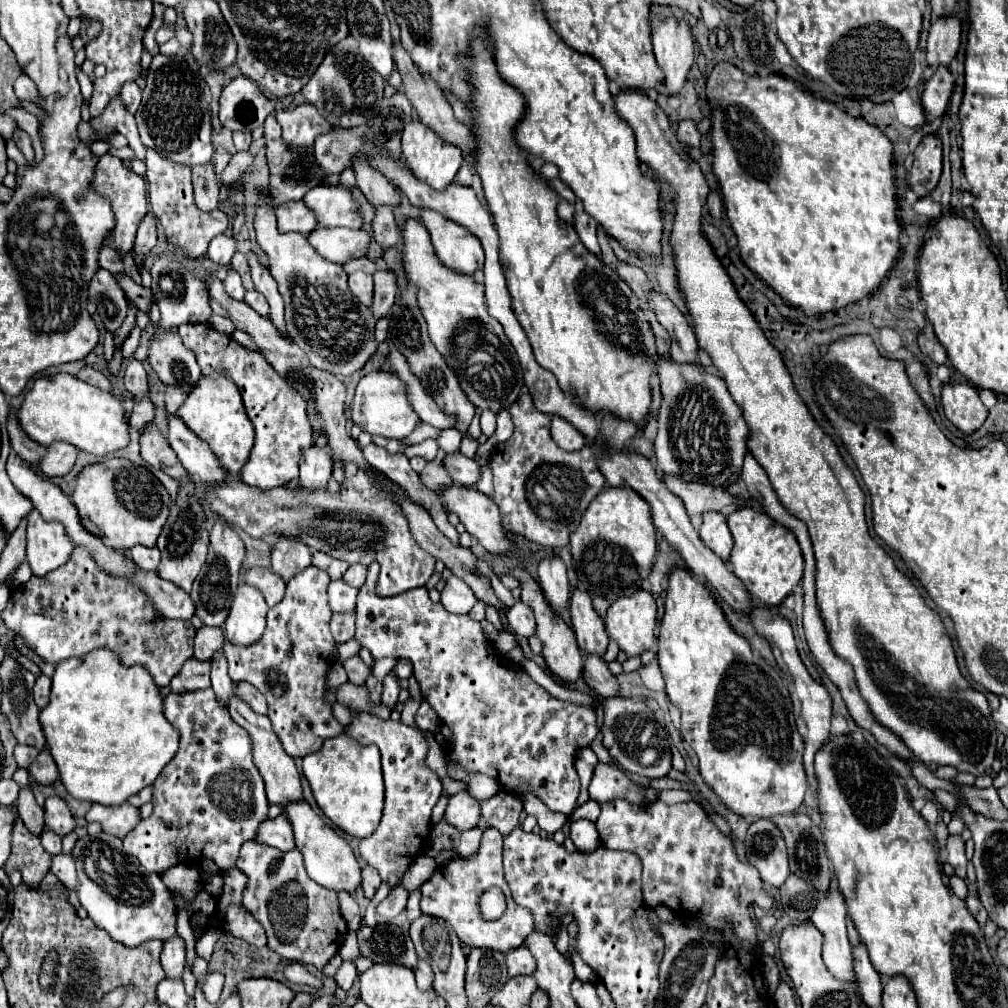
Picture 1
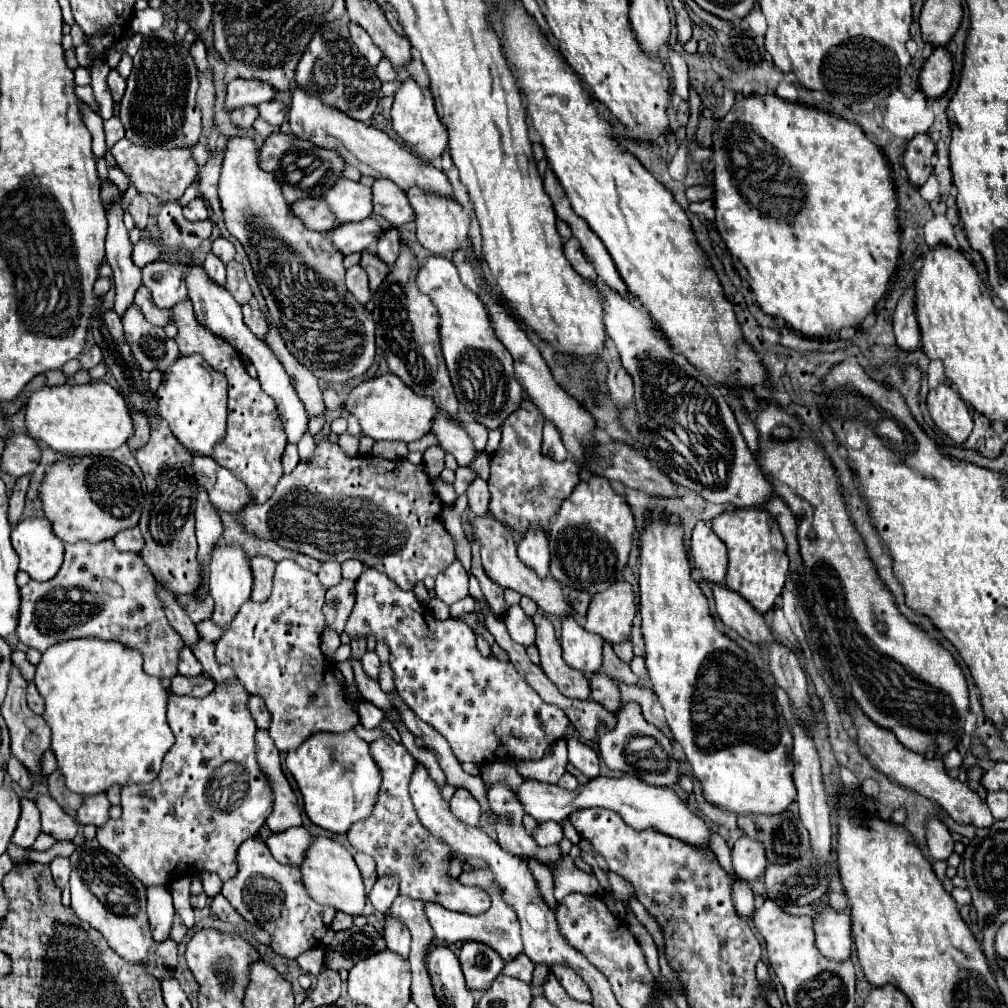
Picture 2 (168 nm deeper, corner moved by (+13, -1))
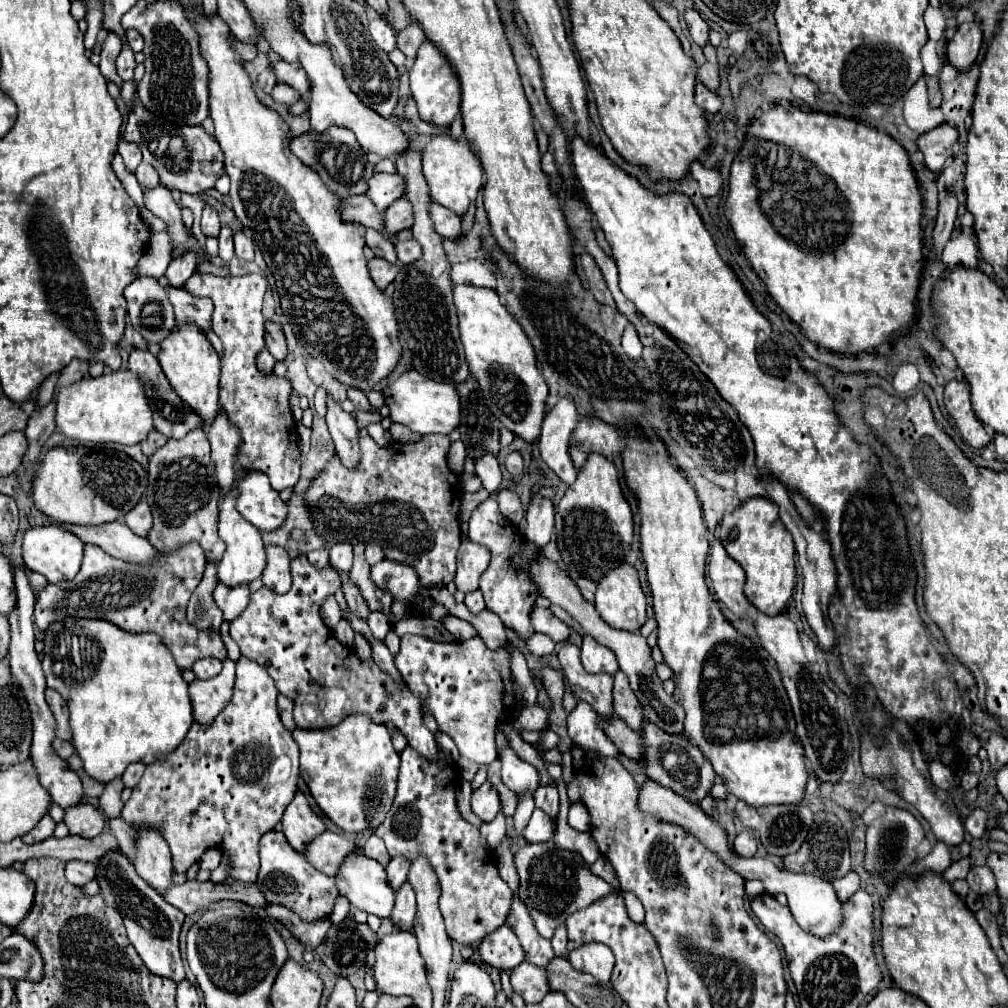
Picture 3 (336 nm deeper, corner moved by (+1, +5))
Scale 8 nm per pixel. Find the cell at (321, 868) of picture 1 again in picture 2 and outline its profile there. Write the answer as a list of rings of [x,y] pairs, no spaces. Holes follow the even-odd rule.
[[[316,837],[312,841],[312,847],[308,849],[306,861],[300,867],[302,877],[304,877],[304,887],[310,893],[310,897],[322,905],[332,905],[338,911],[344,911],[352,917],[362,915],[366,903],[368,903],[368,893],[364,889],[362,873],[358,865],[354,863],[352,853],[342,847],[338,841],[328,839],[328,837]]]

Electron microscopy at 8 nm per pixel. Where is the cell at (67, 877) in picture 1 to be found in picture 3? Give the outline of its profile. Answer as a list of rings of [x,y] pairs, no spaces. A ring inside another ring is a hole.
[[[68,861],[66,863],[66,879],[72,883],[72,885],[86,885],[88,881],[94,879],[94,873],[96,873],[96,867],[94,863],[86,863],[86,861]]]

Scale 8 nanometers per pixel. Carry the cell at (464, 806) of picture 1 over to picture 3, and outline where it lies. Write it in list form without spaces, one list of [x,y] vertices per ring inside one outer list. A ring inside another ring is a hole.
[[[486,781],[482,787],[472,791],[470,799],[472,811],[482,819],[482,821],[492,821],[498,811],[500,811],[500,801],[498,801],[498,791]]]

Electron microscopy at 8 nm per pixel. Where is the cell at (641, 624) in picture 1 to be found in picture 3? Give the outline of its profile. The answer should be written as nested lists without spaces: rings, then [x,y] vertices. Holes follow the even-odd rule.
[[[622,563],[620,567],[616,567],[616,571],[604,575],[604,579],[600,579],[598,583],[594,607],[610,627],[624,631],[640,631],[640,627],[648,617],[646,617],[646,595],[640,587],[638,571],[632,565]]]

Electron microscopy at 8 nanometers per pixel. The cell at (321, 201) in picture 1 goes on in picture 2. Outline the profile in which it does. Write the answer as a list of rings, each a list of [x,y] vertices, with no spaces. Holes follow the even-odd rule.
[[[338,181],[328,193],[326,201],[340,223],[362,221],[372,215],[372,189],[358,181]]]

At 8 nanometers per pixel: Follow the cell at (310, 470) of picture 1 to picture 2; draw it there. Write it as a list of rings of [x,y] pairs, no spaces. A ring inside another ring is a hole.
[[[186,263],[186,285],[188,285],[188,297],[192,299],[194,303],[194,311],[196,311],[196,317],[200,319],[200,323],[204,323],[210,331],[214,331],[216,335],[220,335],[222,339],[226,339],[228,343],[232,343],[240,353],[242,357],[250,359],[250,363],[258,369],[258,379],[260,379],[260,385],[262,389],[276,401],[276,407],[280,411],[280,417],[284,421],[284,429],[286,429],[286,435],[288,435],[288,441],[290,443],[298,443],[300,437],[304,435],[306,427],[308,427],[308,415],[306,415],[306,409],[296,393],[296,389],[292,387],[292,381],[290,377],[286,375],[282,363],[276,359],[276,355],[268,349],[268,345],[264,341],[258,341],[250,329],[246,327],[246,323],[242,321],[242,307],[234,301],[234,297],[222,287],[222,285],[216,285],[216,281],[212,281],[206,273],[204,273],[204,267],[198,265],[198,263]]]

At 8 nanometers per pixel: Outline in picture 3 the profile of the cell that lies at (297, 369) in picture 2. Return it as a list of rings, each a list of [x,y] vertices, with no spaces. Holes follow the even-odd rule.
[[[326,395],[326,423],[330,429],[330,435],[336,445],[336,453],[344,463],[356,465],[356,459],[360,457],[360,449],[356,447],[356,437],[358,437],[358,427],[356,419],[352,413],[346,413],[340,403],[334,401],[332,395]]]

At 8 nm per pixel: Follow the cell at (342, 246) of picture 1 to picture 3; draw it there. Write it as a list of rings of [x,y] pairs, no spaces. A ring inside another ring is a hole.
[[[398,199],[384,211],[384,229],[396,233],[408,227],[412,227],[412,205],[406,199]]]

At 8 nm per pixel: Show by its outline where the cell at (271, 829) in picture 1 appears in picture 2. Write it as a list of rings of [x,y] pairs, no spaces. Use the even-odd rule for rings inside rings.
[[[292,827],[284,833],[270,835],[266,845],[276,861],[300,867],[308,853],[308,845],[312,845],[312,835],[306,827]]]

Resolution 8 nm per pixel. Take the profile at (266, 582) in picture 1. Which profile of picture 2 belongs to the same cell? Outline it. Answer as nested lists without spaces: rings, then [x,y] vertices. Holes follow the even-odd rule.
[[[256,555],[250,559],[252,573],[254,573],[254,587],[252,587],[252,601],[264,603],[270,597],[272,577],[274,577],[274,561],[266,555]]]

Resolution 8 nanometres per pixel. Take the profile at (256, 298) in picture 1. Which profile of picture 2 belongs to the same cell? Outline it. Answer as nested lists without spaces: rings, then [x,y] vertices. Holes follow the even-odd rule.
[[[242,305],[242,313],[244,313],[244,323],[254,333],[254,337],[258,337],[260,341],[266,341],[268,323],[266,323],[264,313],[256,305]]]

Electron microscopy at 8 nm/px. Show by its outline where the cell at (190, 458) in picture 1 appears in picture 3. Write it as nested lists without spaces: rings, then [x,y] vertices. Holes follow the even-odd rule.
[[[246,471],[236,479],[236,511],[258,529],[278,529],[286,517],[284,501],[260,471]]]

